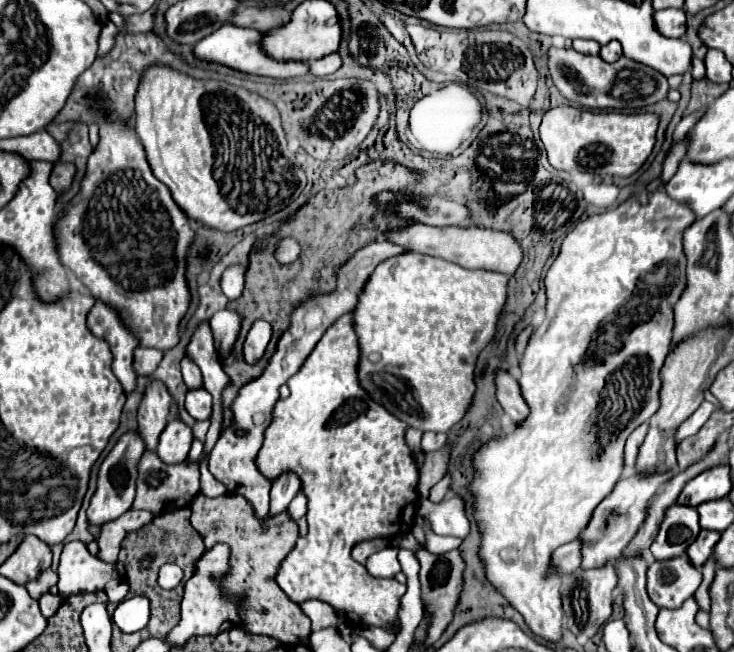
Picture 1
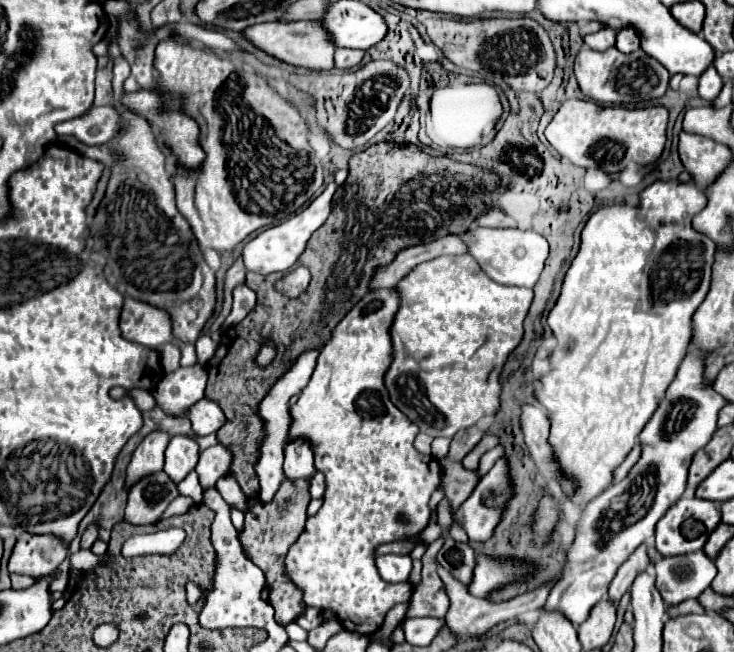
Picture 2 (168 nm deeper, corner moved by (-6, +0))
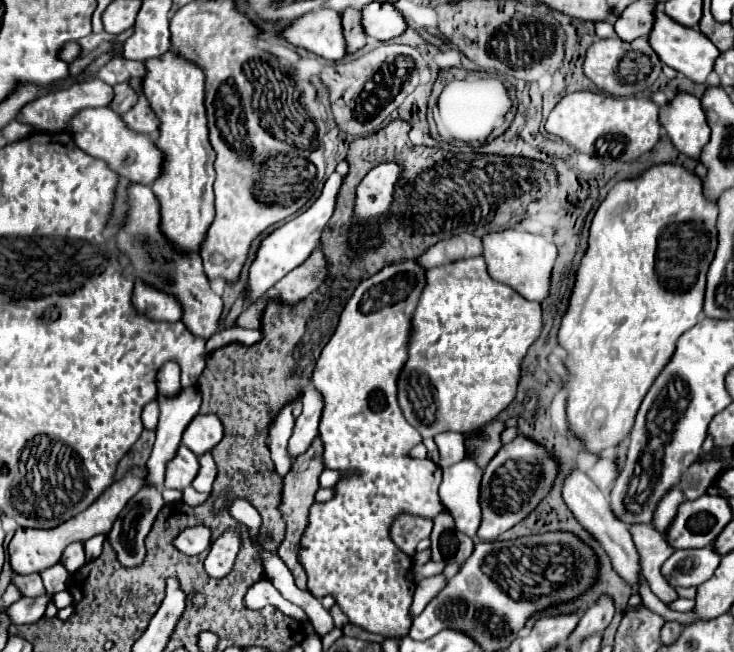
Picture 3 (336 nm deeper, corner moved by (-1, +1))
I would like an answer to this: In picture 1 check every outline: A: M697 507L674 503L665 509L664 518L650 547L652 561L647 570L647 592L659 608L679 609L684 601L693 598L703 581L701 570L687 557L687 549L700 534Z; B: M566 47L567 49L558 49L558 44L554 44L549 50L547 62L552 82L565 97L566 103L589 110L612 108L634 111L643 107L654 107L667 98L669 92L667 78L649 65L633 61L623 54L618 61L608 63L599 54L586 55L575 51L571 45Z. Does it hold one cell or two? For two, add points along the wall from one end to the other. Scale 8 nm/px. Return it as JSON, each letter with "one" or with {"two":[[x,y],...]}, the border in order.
{"A":{"two":[[686,554],[684,553],[672,558],[652,560]]},"B":"one"}

